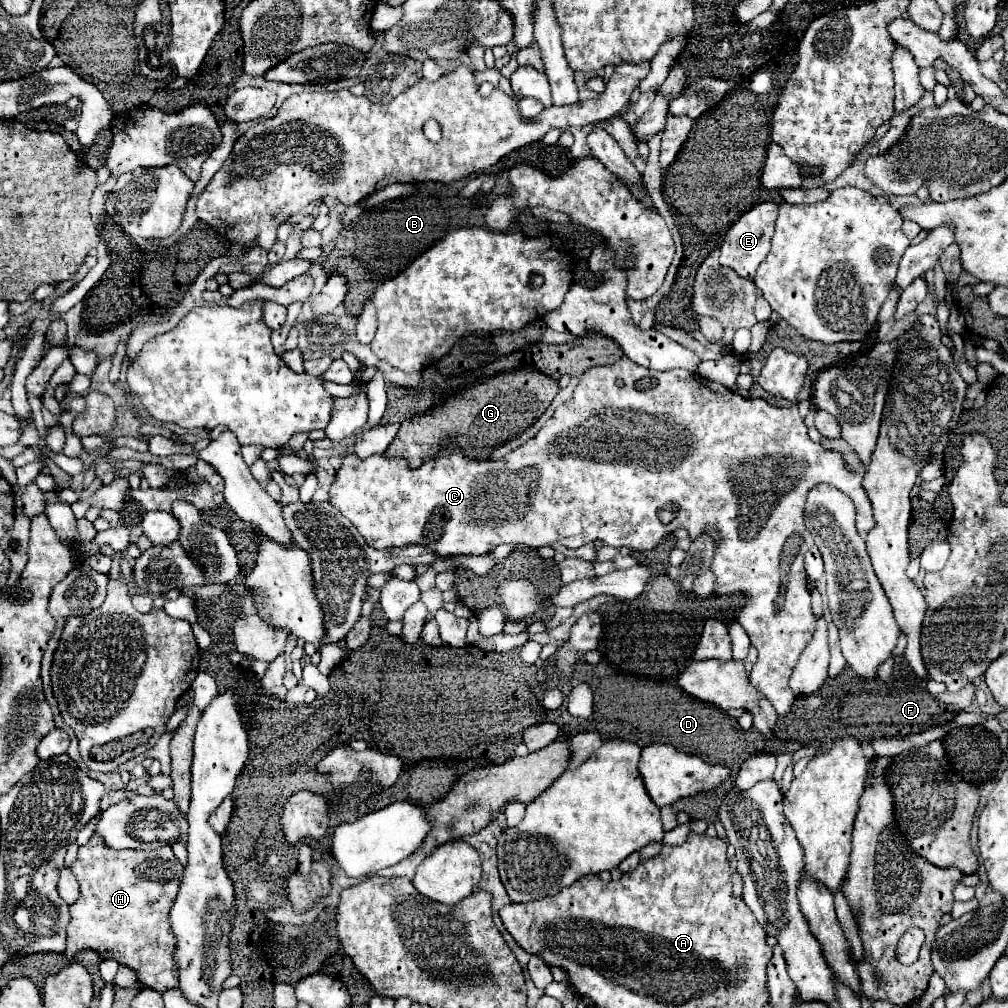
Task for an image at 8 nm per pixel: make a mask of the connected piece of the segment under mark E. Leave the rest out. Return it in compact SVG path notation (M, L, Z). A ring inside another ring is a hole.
M762 202L750 208L746 214L742 214L726 232L722 244L720 244L720 264L736 270L744 278L752 278L758 270L758 266L764 262L764 256L770 252L770 240L774 236L774 224L778 216L778 204L776 202Z

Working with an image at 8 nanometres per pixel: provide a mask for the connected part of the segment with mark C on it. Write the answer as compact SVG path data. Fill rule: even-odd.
M622 356L610 366L596 366L590 368L582 380L578 382L574 396L556 408L554 416L540 428L540 432L530 438L526 444L516 448L514 452L506 454L500 460L470 460L466 458L454 444L448 444L444 454L438 458L426 460L416 470L408 468L408 462L404 458L388 460L384 456L372 456L372 458L356 458L356 454L348 454L342 460L342 466L336 472L336 478L330 486L330 502L358 528L358 532L366 538L366 542L374 548L388 548L388 546L410 546L410 544L424 544L438 556L452 556L452 554L486 554L498 544L526 544L530 548L550 546L552 542L560 542L566 548L580 548L588 542L602 540L608 546L622 548L628 546L630 550L650 550L652 542L654 546L662 540L664 534L674 532L678 528L686 528L690 538L698 538L702 534L708 534L714 544L714 560L712 560L712 572L716 574L714 590L716 594L744 594L746 606L738 612L738 618L742 618L742 626L750 636L752 646L758 650L758 660L750 672L750 684L762 692L762 696L774 706L778 716L784 716L790 712L796 696L788 686L788 678L798 662L798 656L806 648L806 644L812 640L814 628L816 628L816 616L812 612L812 600L810 590L806 582L806 570L804 570L804 554L814 546L814 540L810 532L804 526L804 504L810 488L818 484L832 484L838 490L842 490L846 496L852 498L856 508L856 528L858 532L866 534L874 528L874 516L870 508L870 500L866 496L866 490L862 488L862 478L866 472L866 464L860 464L858 470L852 470L842 452L826 450L822 444L816 444L808 438L808 426L804 424L799 414L798 405L792 404L790 408L776 408L760 398L744 398L732 390L728 390L722 384L710 382L706 378L700 378L698 374L686 372L686 370L670 370L670 372L652 372L644 366L634 364L628 360L628 356ZM616 378L626 378L626 386L618 388ZM644 440L652 440L652 448L644 448ZM784 600L798 600L796 608L784 608Z

